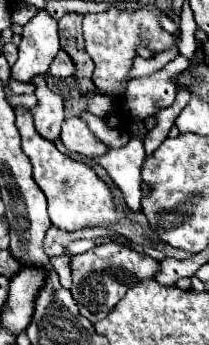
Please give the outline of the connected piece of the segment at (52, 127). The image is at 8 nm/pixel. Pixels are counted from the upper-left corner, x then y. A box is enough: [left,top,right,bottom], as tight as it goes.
[32,75,66,141]

